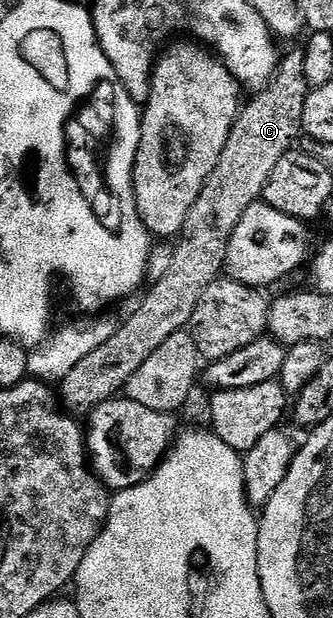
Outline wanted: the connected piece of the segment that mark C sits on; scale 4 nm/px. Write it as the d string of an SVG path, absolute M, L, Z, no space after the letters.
M295 51L295 53L288 54L287 57L285 54L285 56L279 60L278 70L274 72L270 81L263 89L257 90L257 92L251 96L254 98L252 98L247 105L245 102L245 104L239 108L238 117L234 121L232 131L228 135L228 143L224 143L224 151L220 151L220 163L216 163L216 168L212 170L212 175L208 175L208 183L204 183L204 191L200 191L200 199L196 199L196 203L192 203L192 211L188 211L188 219L184 219L184 227L174 246L175 255L173 256L173 262L170 264L169 272L167 272L158 283L149 286L149 288L145 290L145 293L147 293L145 296L144 294L141 296L139 310L136 311L135 314L127 316L125 320L119 324L116 335L112 335L112 339L108 339L108 343L104 343L101 347L96 347L96 351L91 351L84 359L80 359L80 363L76 363L76 367L72 367L72 371L68 371L68 375L64 375L64 379L57 382L56 393L60 398L61 408L65 410L65 412L71 415L79 415L78 413L88 415L96 407L100 407L100 403L113 401L115 397L119 396L119 394L125 390L126 384L132 379L132 375L136 374L136 371L151 358L151 354L154 354L155 350L158 350L159 346L162 346L165 340L171 338L176 332L185 330L187 326L189 326L192 315L196 311L196 303L200 303L200 295L204 295L204 291L208 291L210 284L223 276L226 267L226 256L228 255L228 243L232 239L232 231L236 231L236 223L240 223L240 219L243 217L244 211L248 211L248 207L252 207L257 201L262 200L262 192L268 183L268 178L272 176L272 170L275 169L276 163L280 163L280 159L284 159L284 155L295 148L294 140L300 137L302 133L304 99L306 98L307 92L308 86L304 79L304 55L301 51Z

